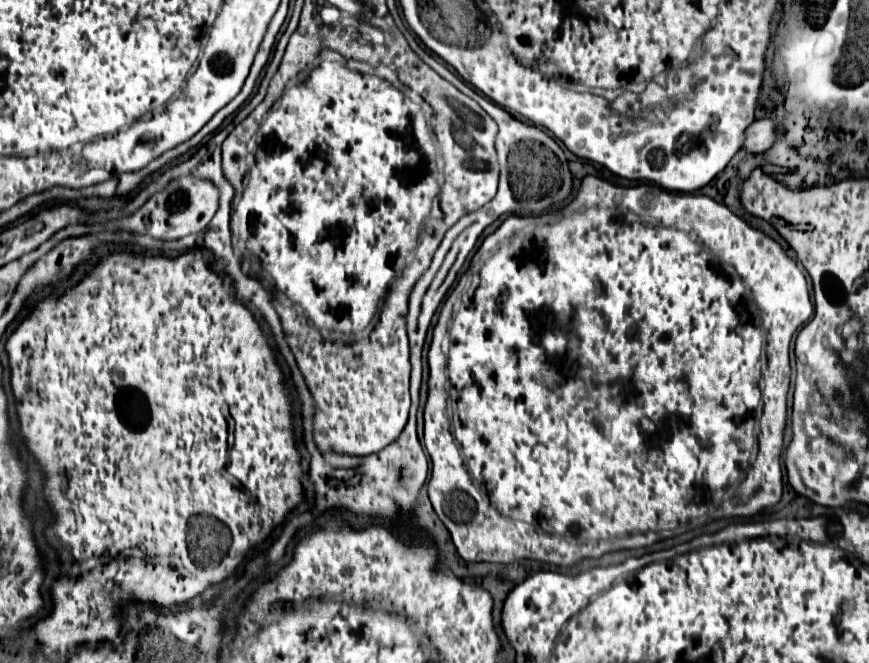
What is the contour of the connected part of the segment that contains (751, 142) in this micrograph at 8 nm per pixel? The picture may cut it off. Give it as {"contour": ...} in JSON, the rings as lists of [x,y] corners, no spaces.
{"contour":[[[766,118],[764,120],[756,120],[744,132],[742,150],[752,152],[752,154],[762,154],[762,152],[766,152],[772,146],[774,140],[776,140],[774,122],[766,120]]]}

